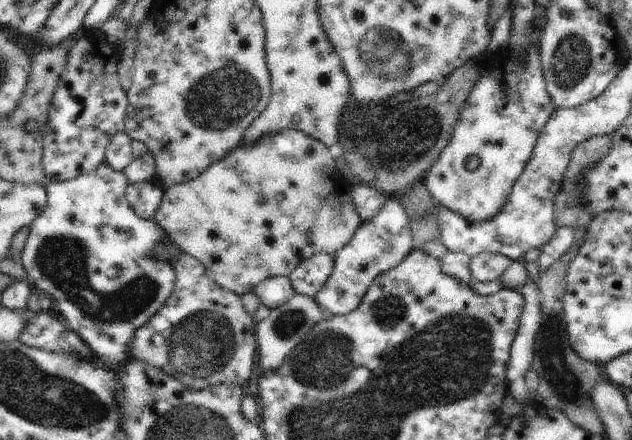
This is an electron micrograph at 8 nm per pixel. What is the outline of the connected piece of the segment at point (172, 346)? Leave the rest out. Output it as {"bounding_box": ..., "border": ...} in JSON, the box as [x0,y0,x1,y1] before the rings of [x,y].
{"bounding_box":[131,253,258,391],"border":[[[188,253],[179,254],[175,270],[176,283],[169,299],[149,322],[135,332],[135,337],[132,339],[131,359],[144,361],[147,365],[159,368],[195,391],[223,384],[243,387],[253,374],[253,358],[258,347],[253,317],[245,312],[241,297],[237,293],[220,288],[208,276],[205,266]]]}

